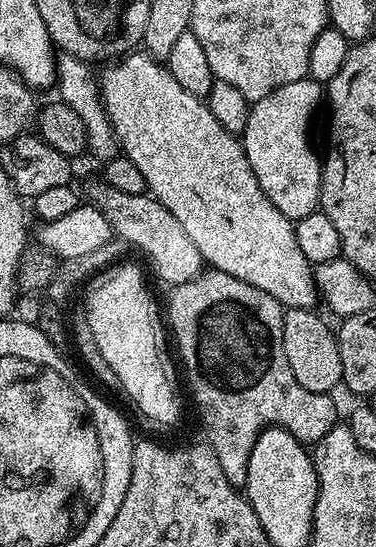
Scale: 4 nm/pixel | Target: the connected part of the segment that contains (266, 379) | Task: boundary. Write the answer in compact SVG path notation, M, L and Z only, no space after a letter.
M215 270L201 271L200 275L192 280L187 280L175 285L168 296L168 312L166 308L166 324L172 327L172 332L176 335L176 348L180 351L180 360L184 363L184 368L188 371L188 384L192 387L192 396L196 399L196 408L200 411L200 424L204 427L203 439L209 448L214 450L218 462L222 462L222 474L232 485L238 489L243 489L248 483L248 463L250 462L250 450L254 450L254 442L260 437L260 433L266 428L285 428L294 438L298 438L305 446L314 446L322 438L326 438L328 431L338 422L336 416L336 404L333 397L326 392L315 392L305 390L298 383L298 378L294 378L294 370L290 370L290 362L286 362L286 350L282 346L282 318L285 307L279 304L274 297L266 294L266 290L258 290L250 286L244 280L234 278L225 272Z

